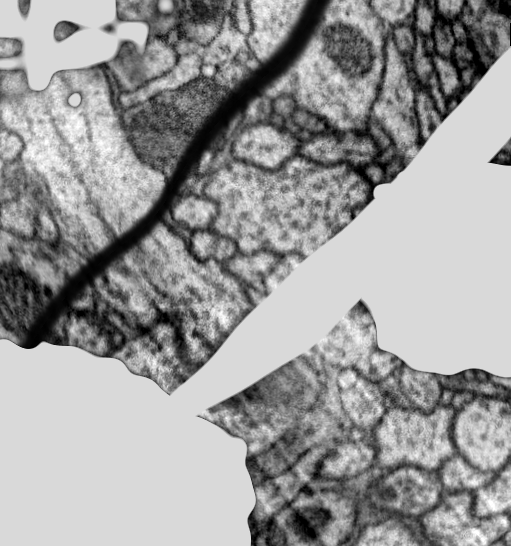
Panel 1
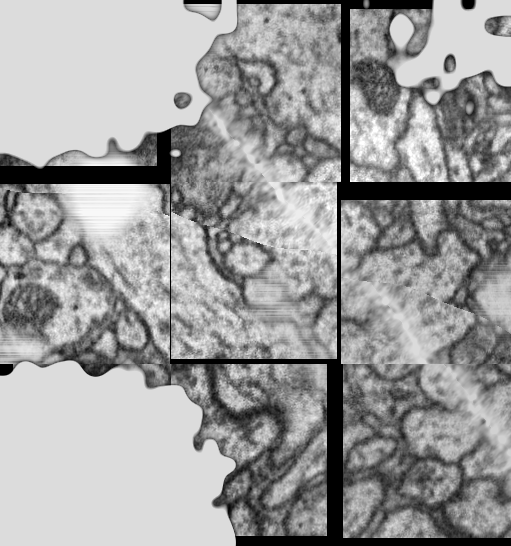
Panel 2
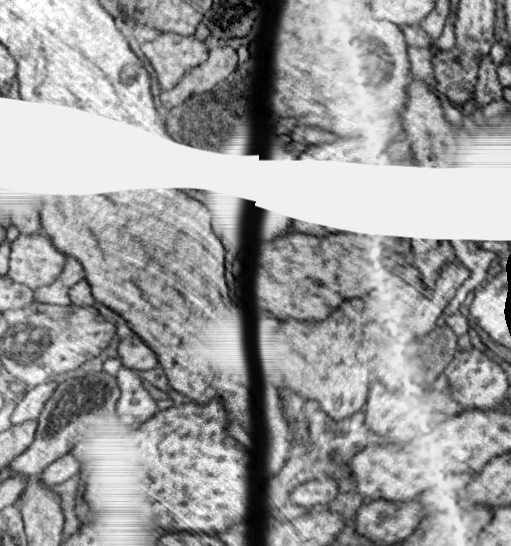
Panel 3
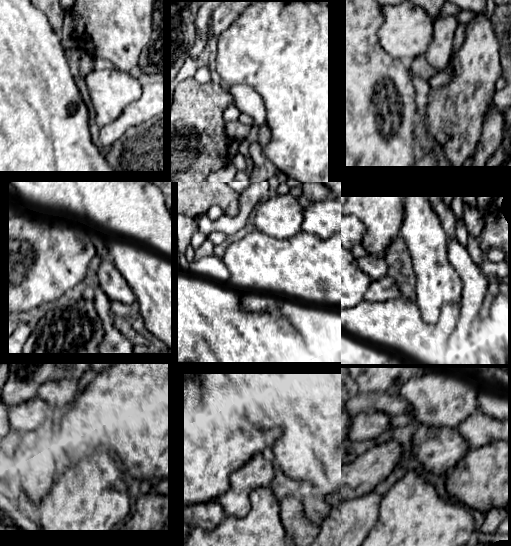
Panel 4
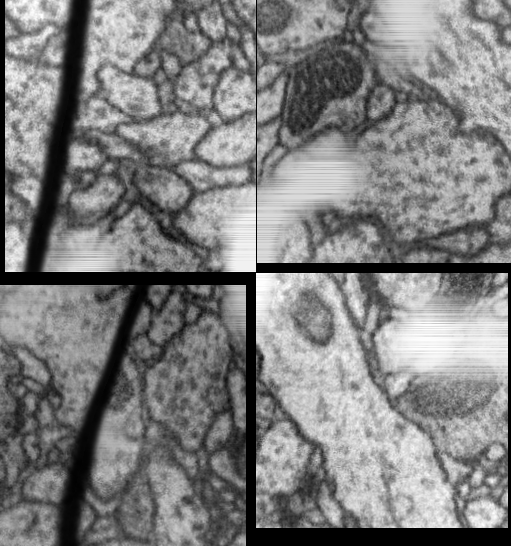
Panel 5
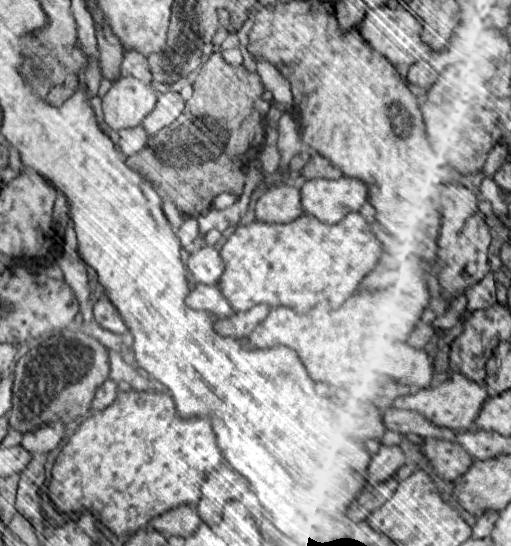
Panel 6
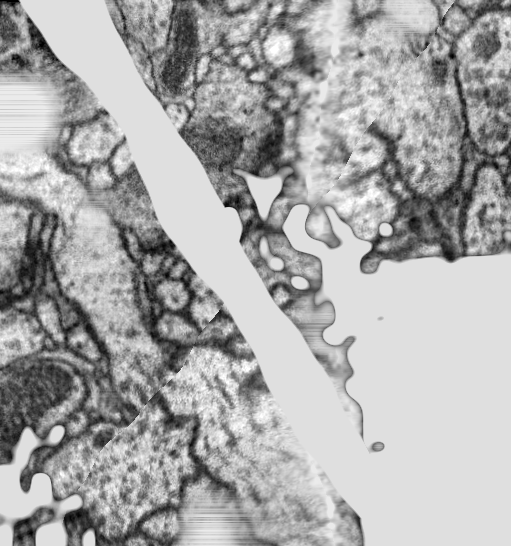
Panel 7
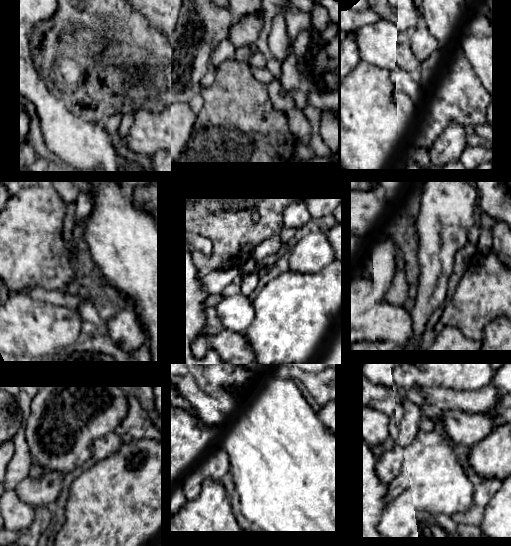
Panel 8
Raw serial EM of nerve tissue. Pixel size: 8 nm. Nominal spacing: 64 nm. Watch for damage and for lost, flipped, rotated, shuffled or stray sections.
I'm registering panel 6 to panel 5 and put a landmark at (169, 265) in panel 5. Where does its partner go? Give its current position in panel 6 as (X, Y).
(437, 533)

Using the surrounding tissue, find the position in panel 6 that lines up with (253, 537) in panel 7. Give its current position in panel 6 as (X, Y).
(270, 530)

